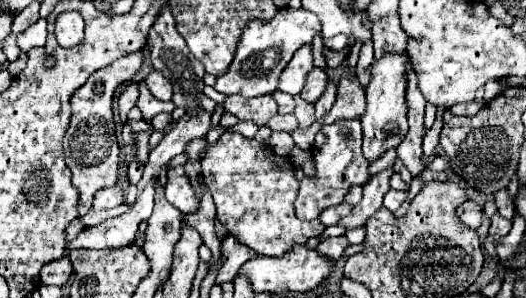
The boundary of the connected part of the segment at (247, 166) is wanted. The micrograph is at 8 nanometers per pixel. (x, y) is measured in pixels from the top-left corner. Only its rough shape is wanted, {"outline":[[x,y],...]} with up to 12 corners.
{"outline":[[236,130],[202,158],[216,218],[260,256],[324,232],[290,160]]}

